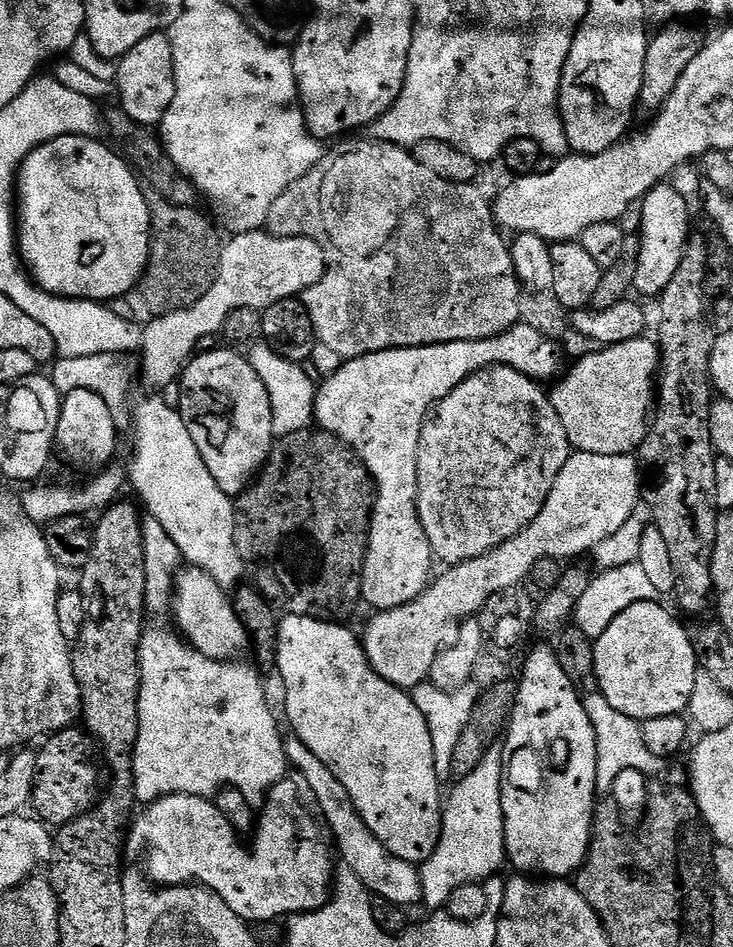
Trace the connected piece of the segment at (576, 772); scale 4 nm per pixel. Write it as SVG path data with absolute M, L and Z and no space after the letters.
M551 647L536 648L527 653L528 661L524 664L524 673L516 684L516 705L508 717L506 735L502 740L502 779L500 781L500 801L504 815L504 850L509 865L516 867L520 874L535 874L540 878L568 878L580 871L584 860L588 857L588 848L591 846L594 833L592 833L592 811L596 808L598 793L596 790L596 763L598 750L596 749L596 731L584 709L582 696L576 691L574 685L558 664L558 658Z

